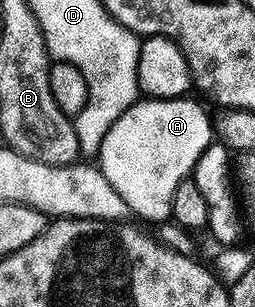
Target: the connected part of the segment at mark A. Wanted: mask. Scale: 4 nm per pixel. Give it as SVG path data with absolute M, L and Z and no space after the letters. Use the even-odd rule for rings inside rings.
M190 97L139 100L111 127L98 156L99 168L124 198L131 212L157 225L165 224L173 218L173 201L178 187L193 174L200 157L213 146L216 137L213 118L210 119L205 109L192 100Z

